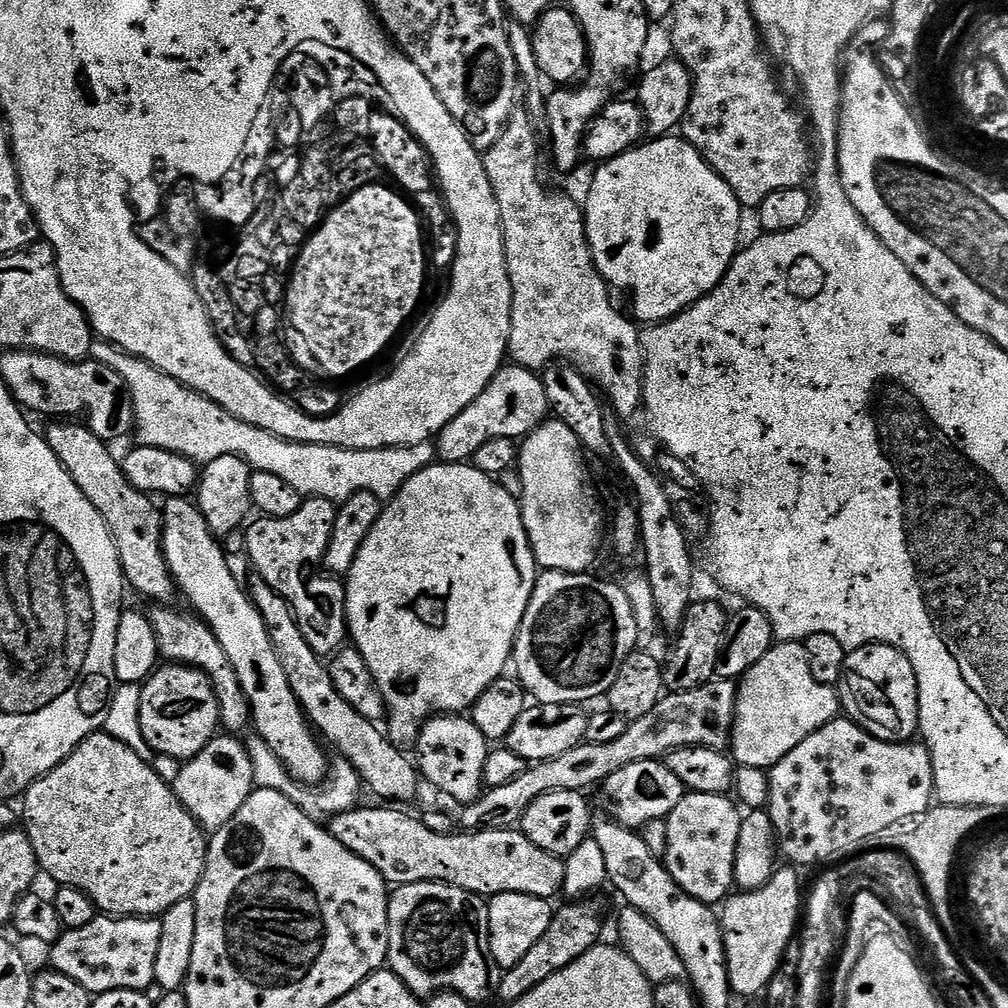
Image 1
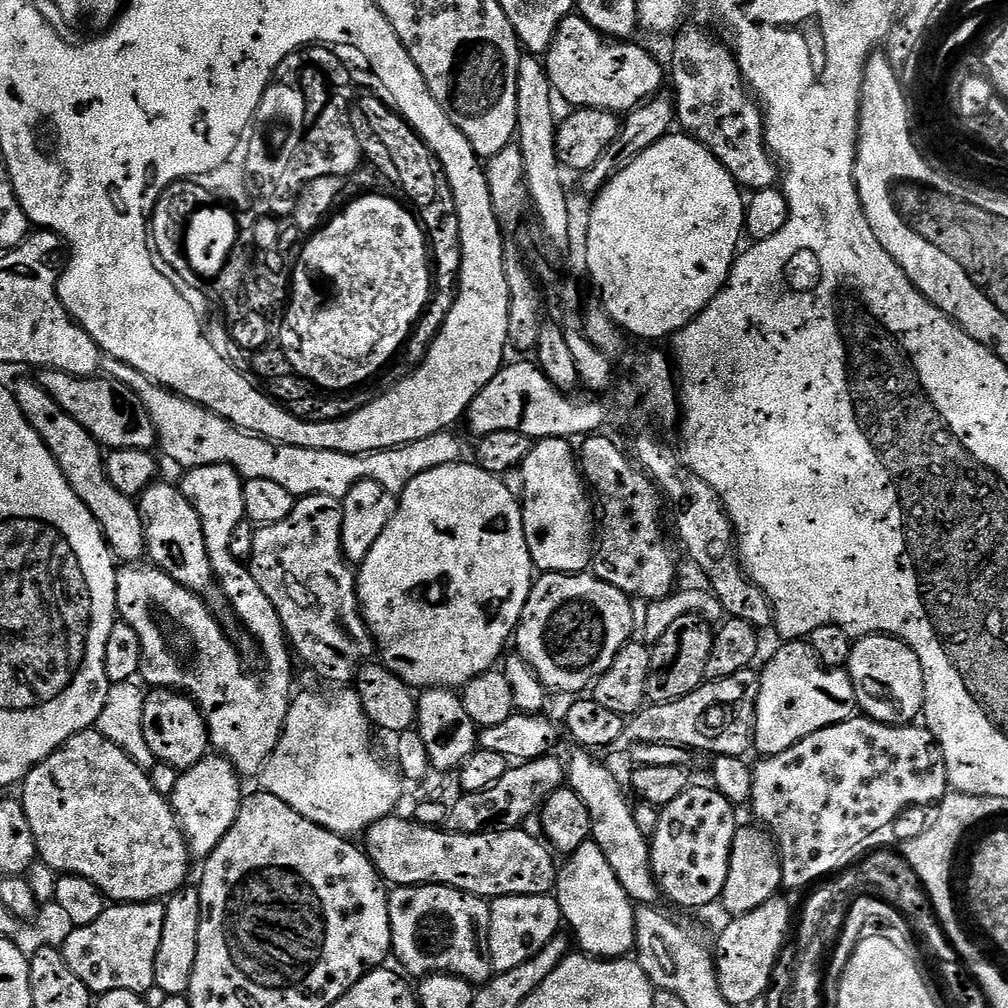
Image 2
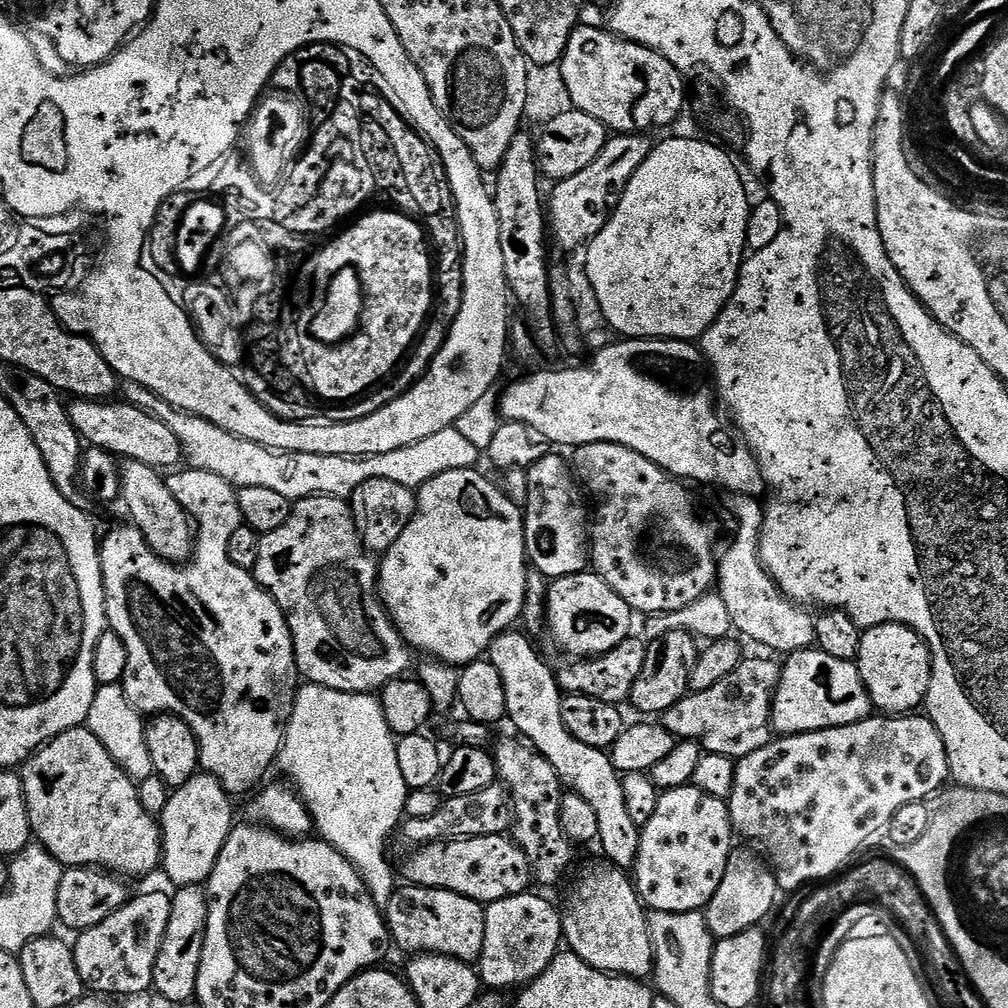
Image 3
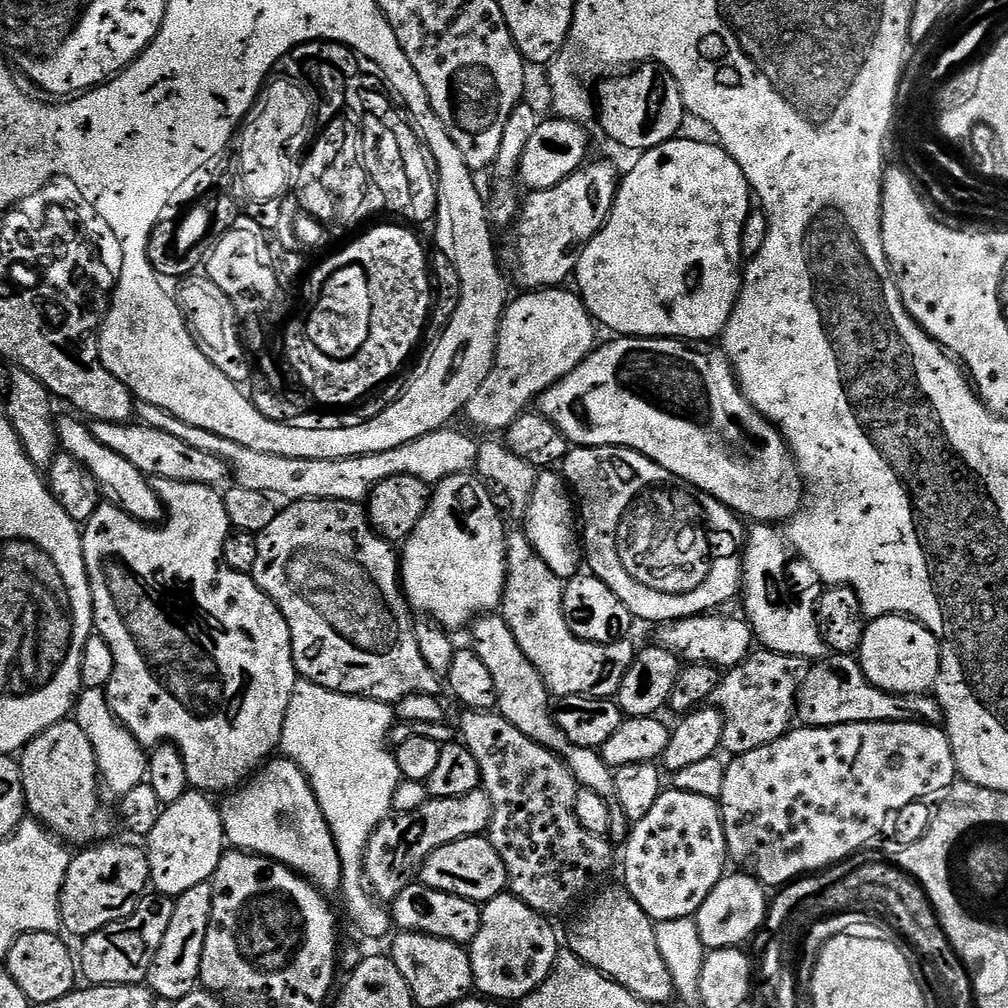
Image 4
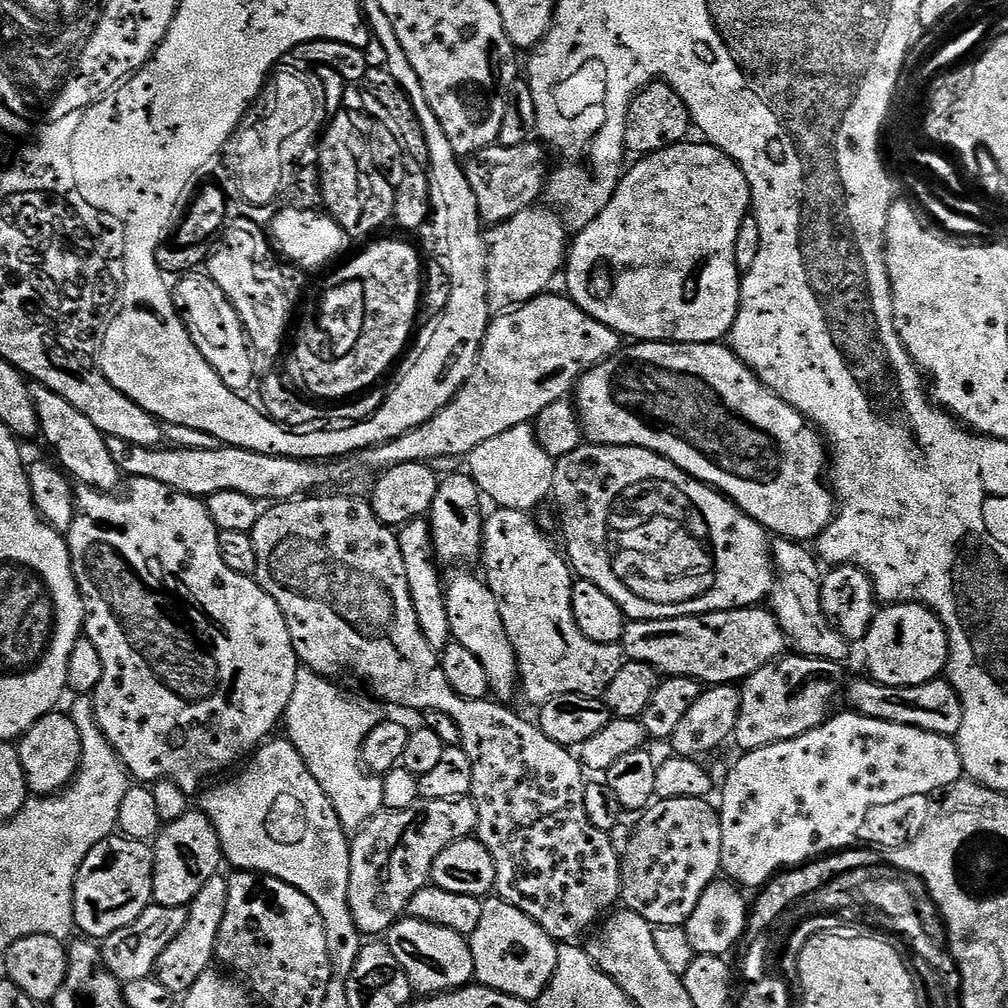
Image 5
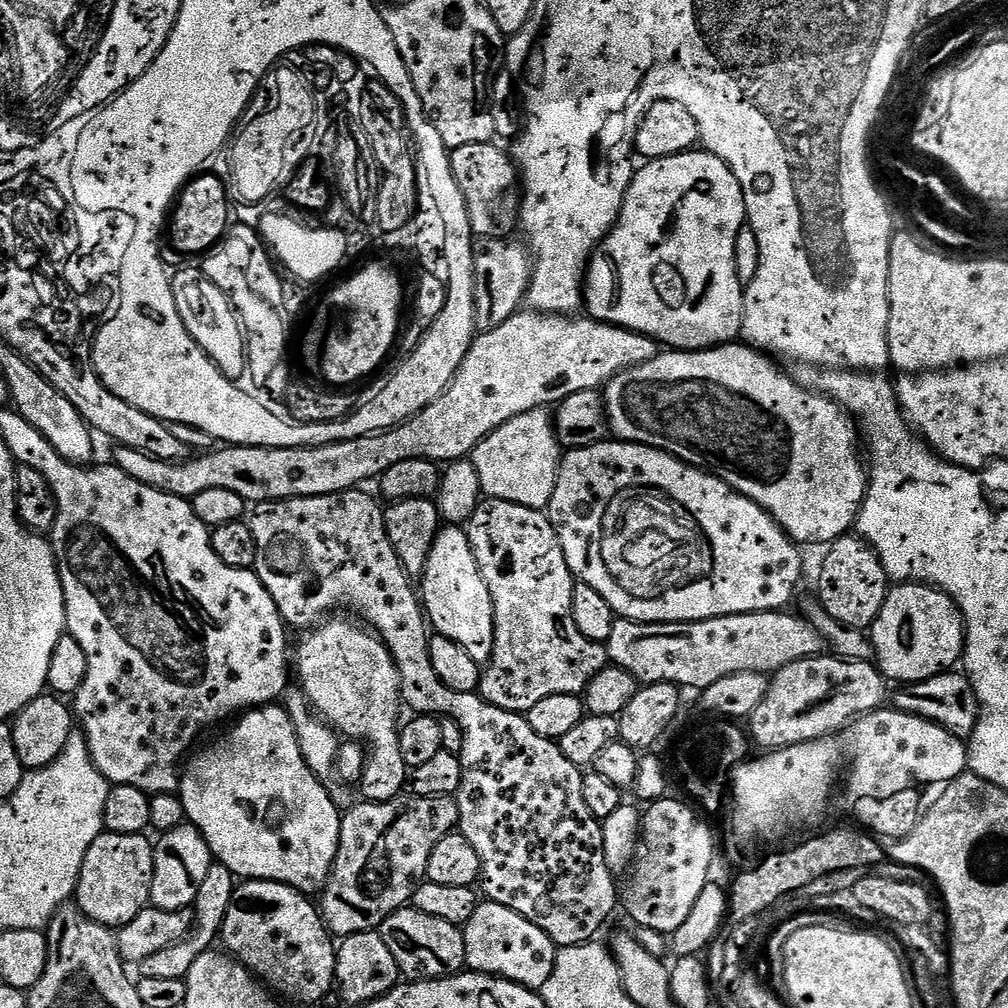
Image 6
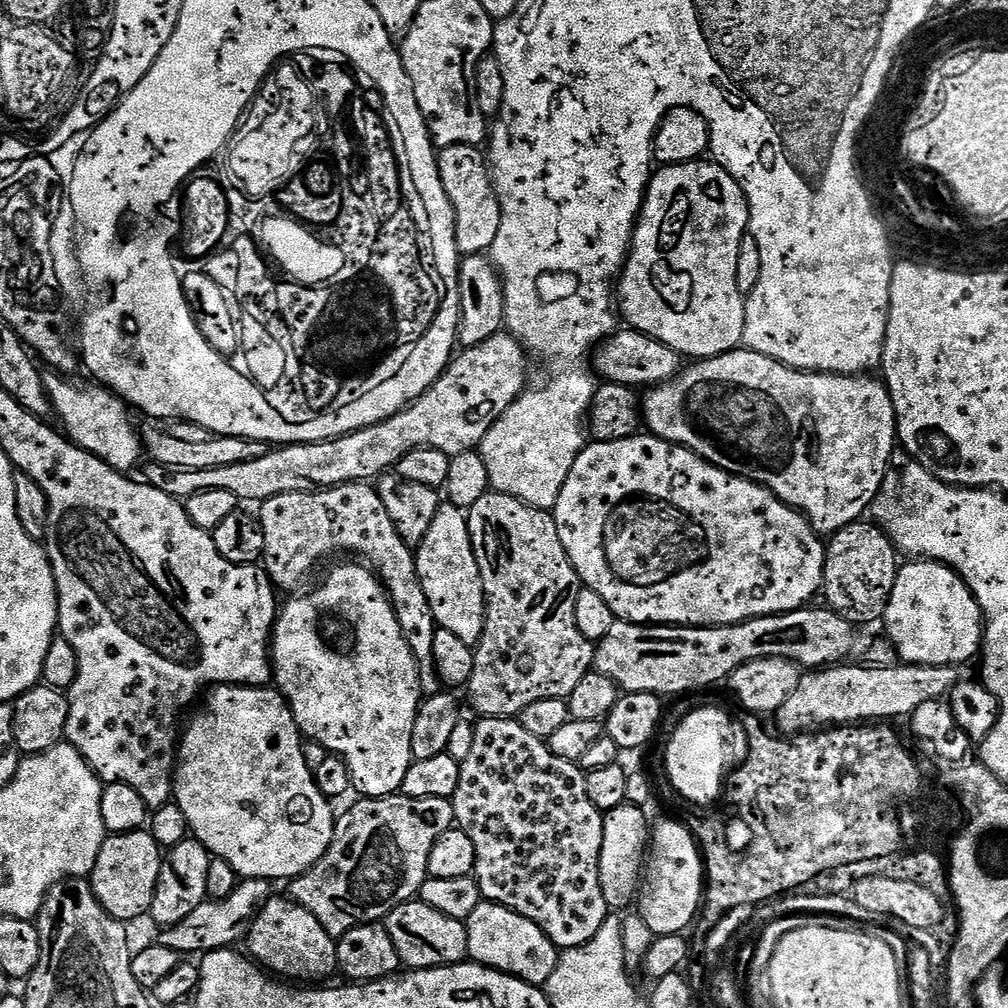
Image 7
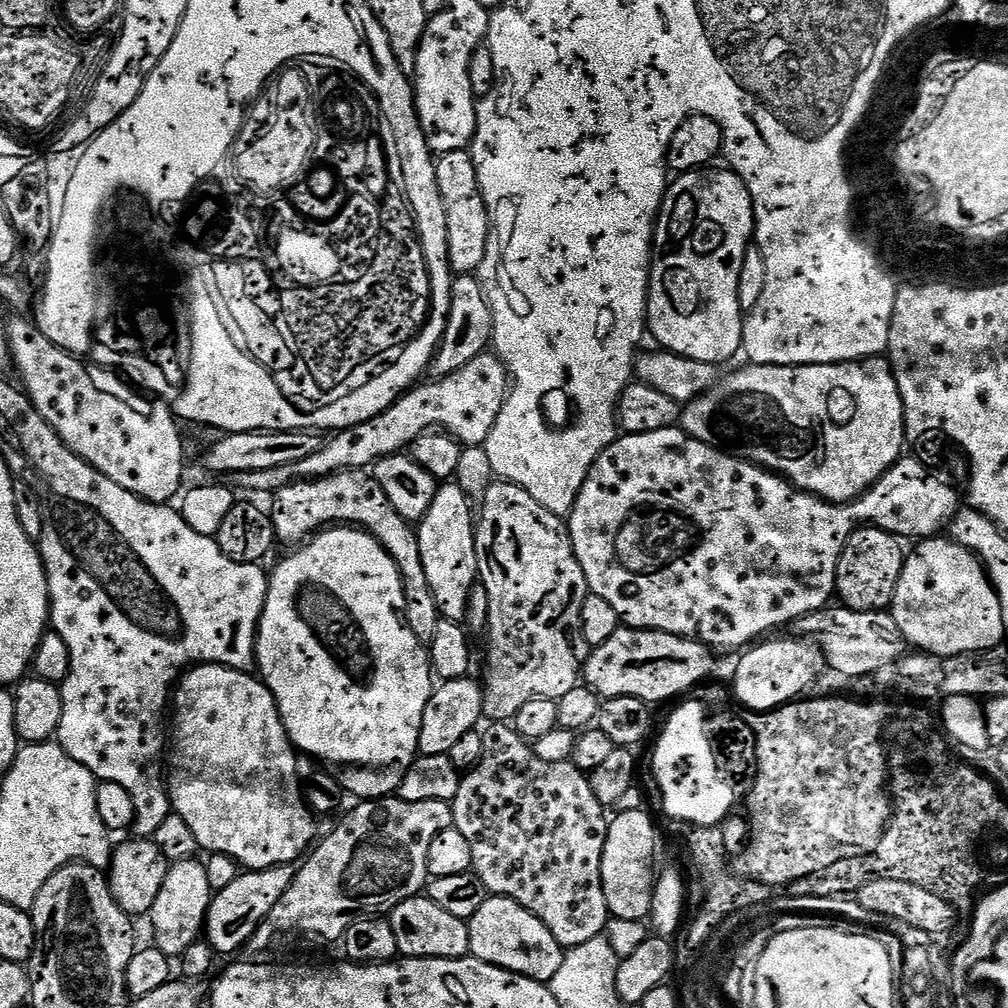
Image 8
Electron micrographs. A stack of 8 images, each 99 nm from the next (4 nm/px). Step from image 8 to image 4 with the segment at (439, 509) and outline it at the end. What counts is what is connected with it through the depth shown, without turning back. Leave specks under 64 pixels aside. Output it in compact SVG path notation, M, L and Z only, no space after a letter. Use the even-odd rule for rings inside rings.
M481 615L471 625L471 632L474 651L478 658L482 658L482 662L486 662L486 670L490 670L494 678L498 712L513 723L523 735L528 735L534 743L541 744L557 754L572 772L579 787L594 790L602 794L604 800L611 801L616 794L613 769L608 767L608 763L597 749L572 744L556 724L553 705L550 702L548 704L548 700L550 701L548 687L530 662L530 658L522 654L522 646L514 642L514 634L510 634L510 626L504 621L503 615Z

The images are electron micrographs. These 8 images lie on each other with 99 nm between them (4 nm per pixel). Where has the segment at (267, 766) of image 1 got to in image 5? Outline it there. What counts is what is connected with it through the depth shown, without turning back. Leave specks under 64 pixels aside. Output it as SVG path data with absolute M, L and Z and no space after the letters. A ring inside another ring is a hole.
M303 666L295 672L294 693L285 712L287 739L302 754L323 792L330 798L340 824L350 834L363 828L370 817L384 805L384 782L381 777L363 768L363 747L369 732L380 721L364 705L346 698L327 677Z

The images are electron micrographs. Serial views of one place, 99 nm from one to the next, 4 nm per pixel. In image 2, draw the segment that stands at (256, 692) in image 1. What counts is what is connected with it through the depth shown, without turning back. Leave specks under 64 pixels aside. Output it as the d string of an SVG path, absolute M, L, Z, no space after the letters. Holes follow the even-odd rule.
M154 482L138 498L140 517L144 519L146 556L159 571L165 572L176 584L202 594L213 613L220 614L226 608L226 597L214 583L210 554L206 550L206 538L198 514L179 487Z

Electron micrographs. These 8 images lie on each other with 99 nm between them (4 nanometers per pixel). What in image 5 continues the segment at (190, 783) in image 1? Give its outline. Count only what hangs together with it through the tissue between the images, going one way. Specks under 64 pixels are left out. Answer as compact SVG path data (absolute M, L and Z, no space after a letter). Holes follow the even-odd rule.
M190 810L182 818L163 825L154 841L154 886L152 899L162 906L185 907L192 903L198 890L210 882L212 876L221 871L222 853L218 834L210 818L199 810Z

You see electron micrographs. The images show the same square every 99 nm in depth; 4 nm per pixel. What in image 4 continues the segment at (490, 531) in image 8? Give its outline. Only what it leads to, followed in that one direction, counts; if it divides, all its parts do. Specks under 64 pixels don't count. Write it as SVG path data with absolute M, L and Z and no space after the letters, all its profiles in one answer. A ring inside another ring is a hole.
M516 530L516 532L509 531L508 538L508 577L504 583L504 595L502 597L502 615L504 621L510 626L510 634L514 634L514 642L518 642L518 646L522 646L522 654L526 654L526 658L530 658L530 662L538 670L538 674L543 678L544 684L548 687L549 693L553 697L559 698L563 696L578 695L588 696L591 699L607 700L615 697L616 692L622 686L622 678L626 678L626 670L630 670L630 666L634 662L636 653L638 651L637 645L632 645L628 638L621 638L612 640L608 644L595 644L589 640L579 640L570 629L566 626L564 621L564 585L565 581L558 578L558 574L554 574L554 570L550 570L550 566L546 566L546 562L542 562L542 558L534 550L534 546L524 535L523 531Z

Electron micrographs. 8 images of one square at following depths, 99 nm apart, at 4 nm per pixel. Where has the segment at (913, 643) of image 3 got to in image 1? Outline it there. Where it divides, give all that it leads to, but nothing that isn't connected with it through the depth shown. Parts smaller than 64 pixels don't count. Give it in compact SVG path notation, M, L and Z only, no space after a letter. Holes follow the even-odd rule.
M867 644L851 649L844 658L844 675L838 685L838 695L843 711L859 722L874 738L891 744L907 744L917 735L920 727L920 687L916 681L914 666L894 646Z

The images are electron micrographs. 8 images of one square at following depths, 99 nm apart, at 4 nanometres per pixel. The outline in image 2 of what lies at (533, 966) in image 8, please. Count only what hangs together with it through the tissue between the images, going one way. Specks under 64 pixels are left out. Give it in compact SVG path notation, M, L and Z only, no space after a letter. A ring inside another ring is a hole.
M555 895L547 896L497 896L491 901L490 926L488 927L488 956L496 972L514 970L522 962L533 960L562 928L560 907Z

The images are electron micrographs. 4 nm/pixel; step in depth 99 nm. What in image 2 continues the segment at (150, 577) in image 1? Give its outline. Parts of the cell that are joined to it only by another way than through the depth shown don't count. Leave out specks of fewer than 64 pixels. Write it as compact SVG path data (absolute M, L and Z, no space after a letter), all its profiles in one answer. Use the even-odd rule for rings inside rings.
M35 379L20 380L14 384L14 395L22 414L30 422L38 438L44 440L44 445L58 462L74 494L82 498L90 514L94 514L94 518L100 523L113 557L120 562L136 562L132 560L143 557L146 552L144 519L140 517L137 501L122 494L122 490L108 481L108 469L100 445L73 416L66 415L62 406L58 406L58 402L54 402L54 398L50 398L50 394L46 394Z

